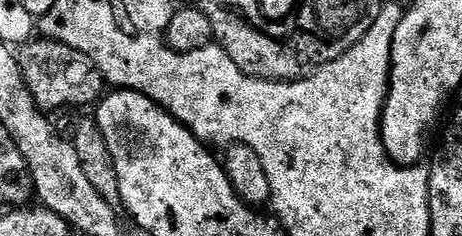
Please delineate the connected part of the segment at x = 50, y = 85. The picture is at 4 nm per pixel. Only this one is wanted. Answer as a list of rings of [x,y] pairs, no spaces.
[[[31,40],[18,53],[19,65],[29,90],[32,91],[37,105],[44,111],[58,109],[66,105],[95,104],[106,91],[106,80],[96,69],[94,61],[83,52],[70,48],[61,40]]]

